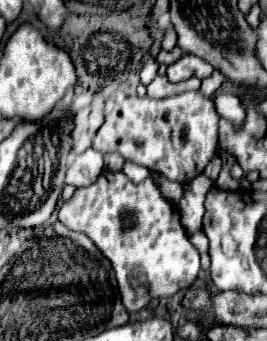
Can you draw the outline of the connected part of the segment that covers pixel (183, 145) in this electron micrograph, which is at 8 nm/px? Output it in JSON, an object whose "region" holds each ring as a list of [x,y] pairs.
{"region":[[[189,91],[177,97],[169,99],[149,99],[149,97],[125,97],[123,101],[117,101],[113,111],[105,115],[105,123],[99,127],[93,149],[99,153],[119,153],[125,161],[137,163],[147,167],[149,171],[157,171],[165,175],[171,181],[189,183],[189,173],[195,175],[195,165],[207,165],[219,151],[219,119],[215,105],[211,99],[203,97],[199,91]]]}

